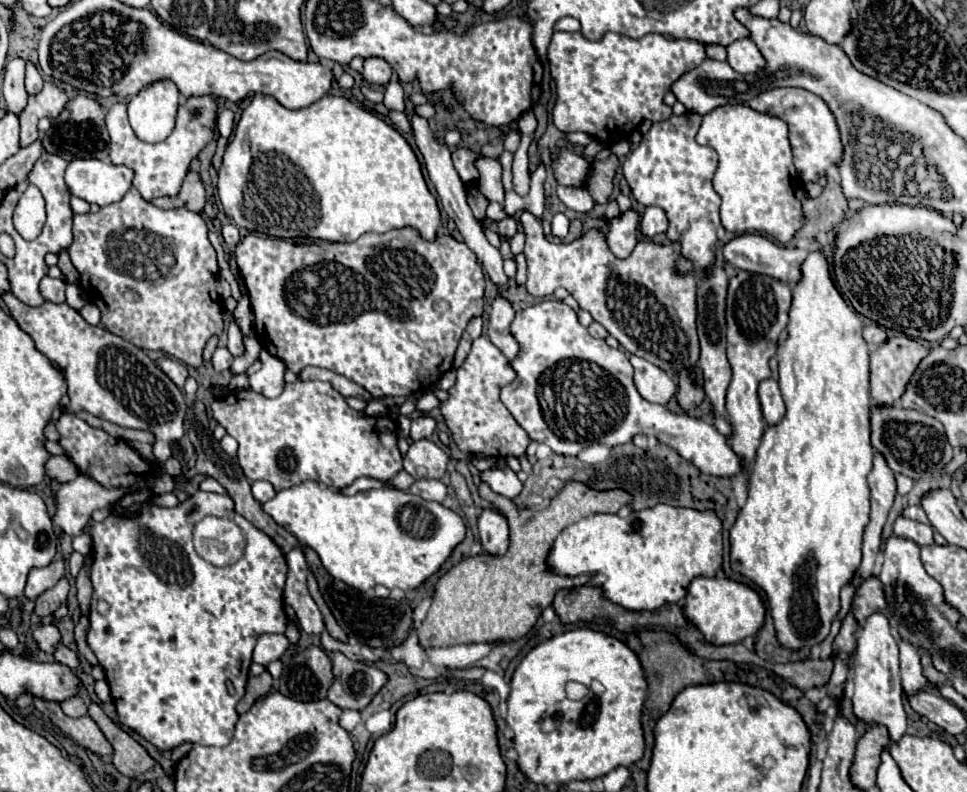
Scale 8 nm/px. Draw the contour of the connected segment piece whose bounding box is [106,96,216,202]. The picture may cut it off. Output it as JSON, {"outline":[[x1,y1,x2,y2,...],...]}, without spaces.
{"outline":[[198,96,192,100,186,100,178,108,178,118,176,118,176,128,174,132,160,144,144,144,142,140,136,138,128,124,126,116,126,106,124,104,114,104,108,110,106,116,106,126,110,132,110,158,114,164,124,164,134,170,134,186,140,192,140,196,150,202,152,198,158,196,176,196,182,180,190,168,192,158,212,140,214,136,214,124,216,124,216,98,214,96]]}

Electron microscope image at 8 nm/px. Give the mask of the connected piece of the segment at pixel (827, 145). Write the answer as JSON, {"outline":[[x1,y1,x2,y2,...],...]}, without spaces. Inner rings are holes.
{"outline":[[774,88,774,90,762,92,760,96,752,98,746,104,758,112,778,116,788,124,794,164,796,164,796,170,804,182,816,182,826,172,826,168,830,164,836,164,840,160,842,144,840,144,836,120,832,116,832,112,828,110,828,106,824,104,824,100,820,100,816,94,802,90,802,88],[782,98,802,98,802,102,800,102,800,106,784,108]]}

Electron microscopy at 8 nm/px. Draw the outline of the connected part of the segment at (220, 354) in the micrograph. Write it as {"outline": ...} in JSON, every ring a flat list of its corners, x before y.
{"outline":[[218,346,214,356,212,356,212,366,216,372,222,372,222,370,228,370,230,364,232,364,234,356,230,354,230,350,226,346]]}

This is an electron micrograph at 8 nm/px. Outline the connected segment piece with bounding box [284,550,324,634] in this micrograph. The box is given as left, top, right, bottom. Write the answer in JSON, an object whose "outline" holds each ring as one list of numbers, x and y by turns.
{"outline":[[292,550,288,552,286,562,288,562,288,576,284,586,284,602,294,608,298,624,306,634,320,634,324,630,324,622,316,602,312,600,306,588,308,566,304,554,300,550]]}

